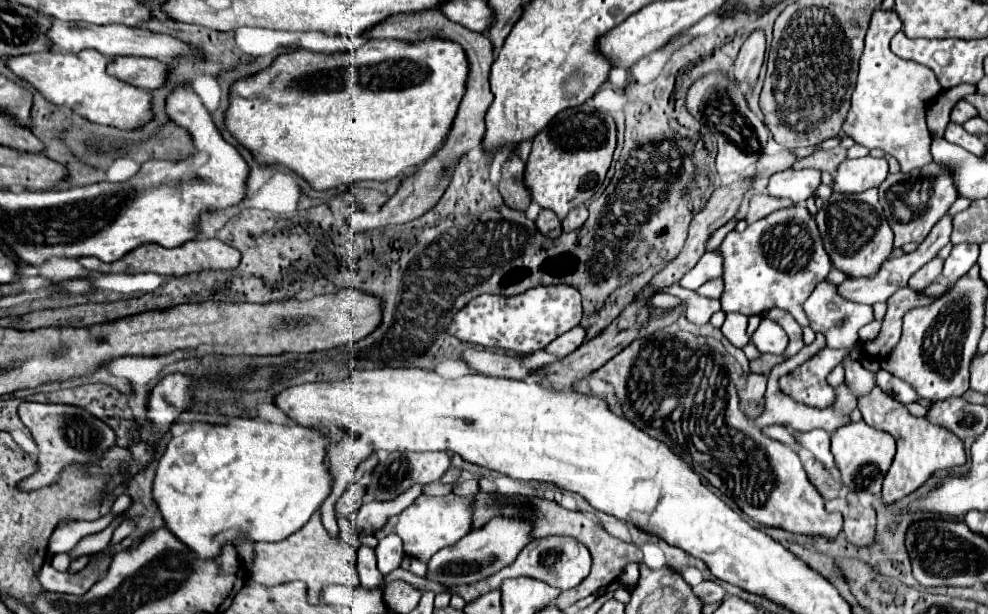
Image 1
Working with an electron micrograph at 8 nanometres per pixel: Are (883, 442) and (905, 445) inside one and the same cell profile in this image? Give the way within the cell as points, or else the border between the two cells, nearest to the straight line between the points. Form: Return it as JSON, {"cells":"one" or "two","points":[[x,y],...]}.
{"cells":"two","points":[[863,421],[868,426],[888,432],[888,434],[894,437],[896,443],[896,453],[892,465],[884,478],[881,493]]}

